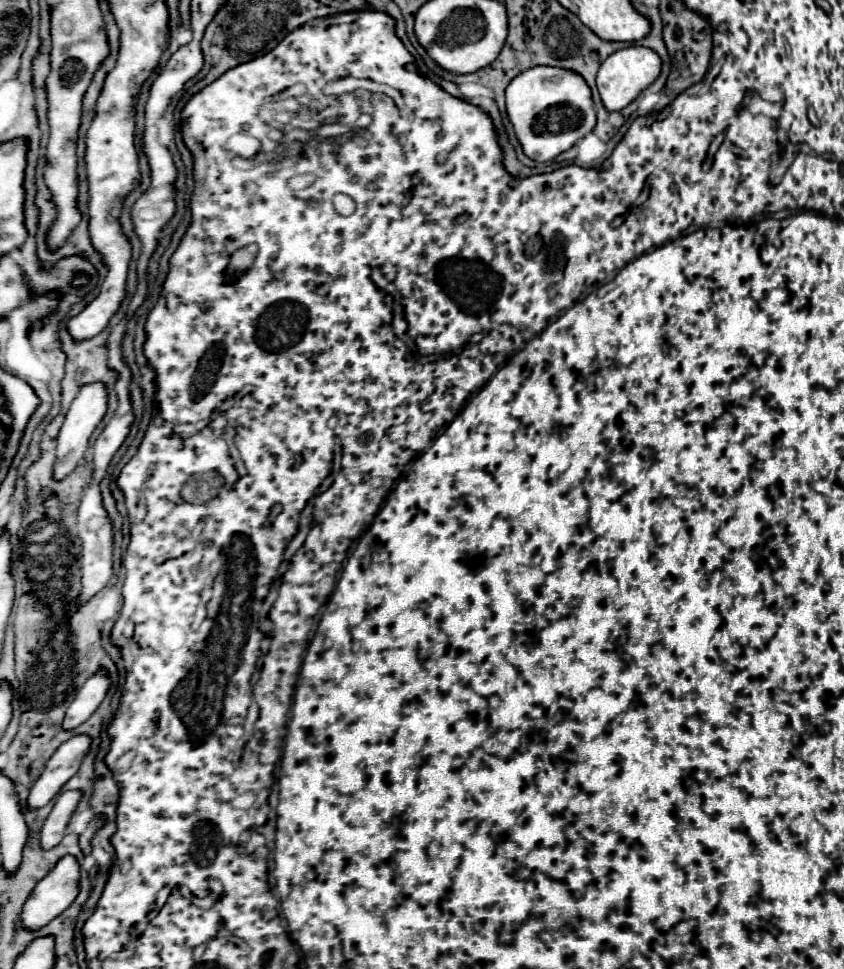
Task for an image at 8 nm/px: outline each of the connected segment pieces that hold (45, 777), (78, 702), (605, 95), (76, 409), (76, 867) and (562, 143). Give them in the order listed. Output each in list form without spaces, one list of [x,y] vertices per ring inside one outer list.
[[[78,734],[78,736],[72,736],[70,740],[66,740],[54,752],[54,756],[46,764],[46,770],[42,772],[42,776],[30,790],[28,808],[32,808],[32,810],[42,808],[54,796],[58,796],[60,788],[80,770],[80,764],[88,754],[90,744],[92,744],[92,738],[88,734]]]
[[[98,668],[88,680],[86,684],[78,690],[74,702],[68,706],[66,710],[66,718],[64,718],[64,728],[72,730],[76,726],[80,726],[82,722],[86,722],[90,718],[90,714],[102,704],[102,700],[106,698],[106,692],[110,688],[110,674],[106,668]]]
[[[628,46],[622,48],[614,54],[610,54],[600,70],[598,70],[598,92],[602,96],[602,102],[606,106],[606,110],[622,110],[626,108],[642,90],[646,90],[662,72],[662,60],[660,56],[652,50],[652,48],[644,48],[644,46]]]
[[[90,382],[90,384],[84,384],[82,390],[78,392],[78,396],[74,398],[68,414],[66,414],[66,420],[62,424],[62,430],[58,434],[58,448],[56,448],[56,454],[58,454],[58,460],[56,460],[56,478],[64,478],[68,476],[78,464],[80,460],[84,458],[84,452],[86,452],[86,444],[92,436],[92,432],[96,430],[96,426],[102,422],[104,414],[106,414],[106,408],[108,408],[108,398],[106,398],[106,384],[104,382]]]
[[[72,854],[60,862],[36,884],[22,910],[22,922],[30,930],[46,926],[60,916],[80,892],[80,864]]]
[[[534,66],[518,74],[506,90],[508,116],[516,136],[532,160],[546,162],[570,150],[596,126],[596,110],[588,82],[574,70],[556,66]]]

